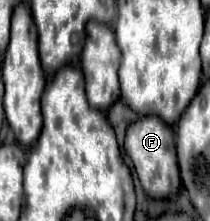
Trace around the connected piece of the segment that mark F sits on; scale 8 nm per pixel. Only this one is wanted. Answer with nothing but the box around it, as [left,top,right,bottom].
[124,116,180,198]

